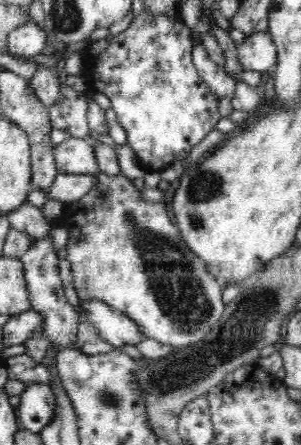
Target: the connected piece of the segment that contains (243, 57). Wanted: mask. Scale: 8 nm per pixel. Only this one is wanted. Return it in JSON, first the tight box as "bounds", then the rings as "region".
{"bounds":[236,30,277,71],"region":[[[267,30],[246,36],[236,48],[239,63],[245,70],[272,71],[277,63],[277,48],[272,35]]]}

